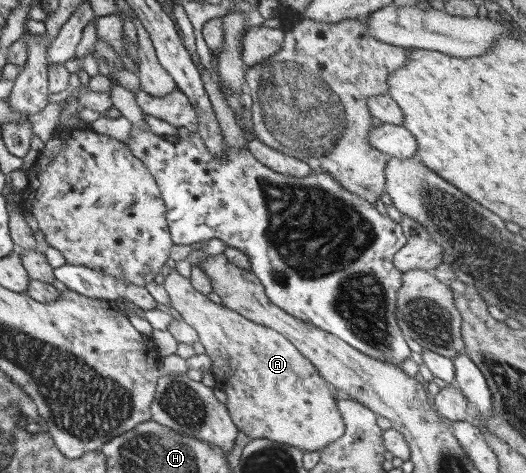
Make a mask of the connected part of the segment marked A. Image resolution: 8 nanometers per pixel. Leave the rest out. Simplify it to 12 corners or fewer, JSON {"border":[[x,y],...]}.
{"border":[[158,282],[254,441],[319,452],[343,434],[331,389],[283,336]]}

